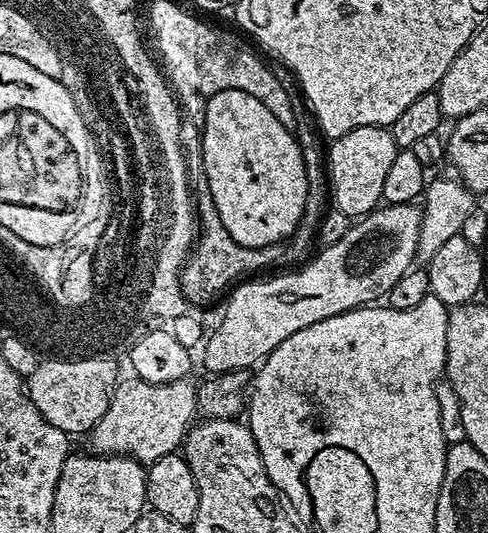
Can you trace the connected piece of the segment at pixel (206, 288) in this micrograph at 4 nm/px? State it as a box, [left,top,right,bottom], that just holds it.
[181,181,327,307]

